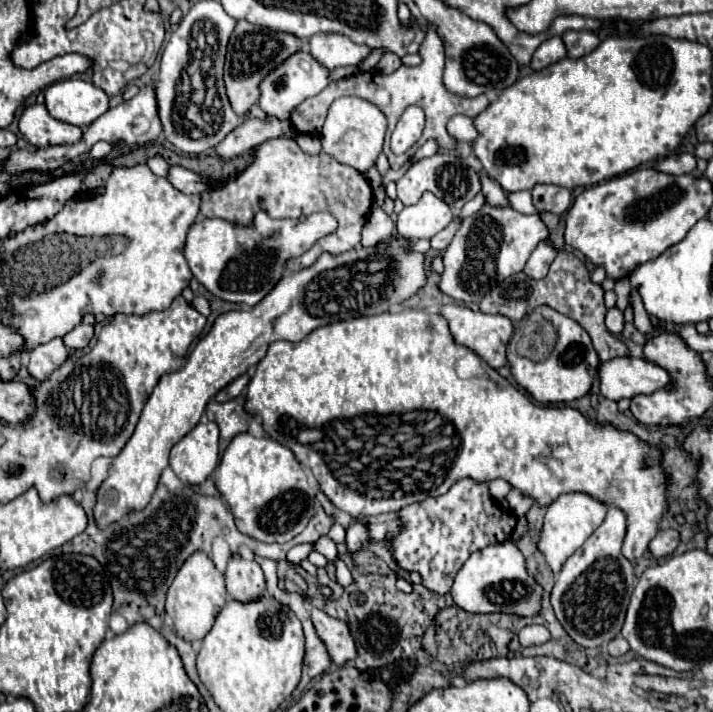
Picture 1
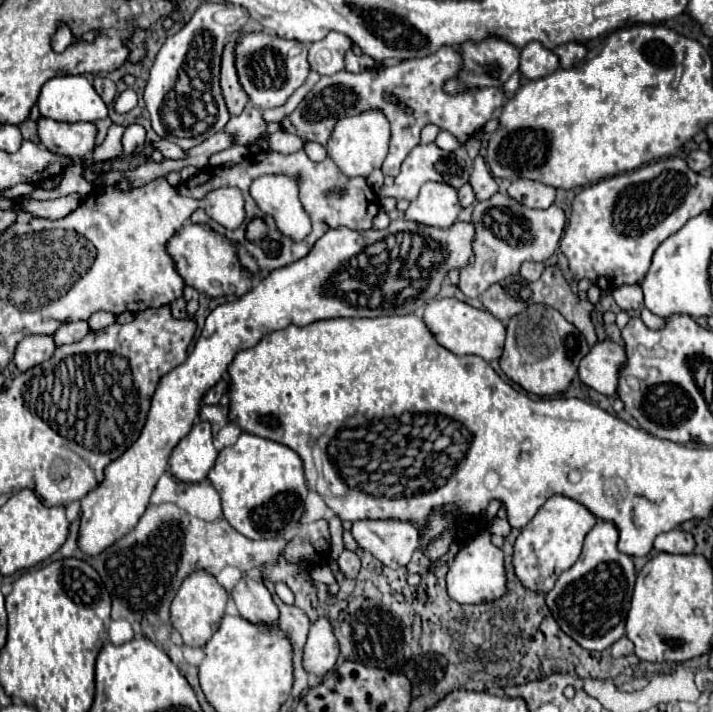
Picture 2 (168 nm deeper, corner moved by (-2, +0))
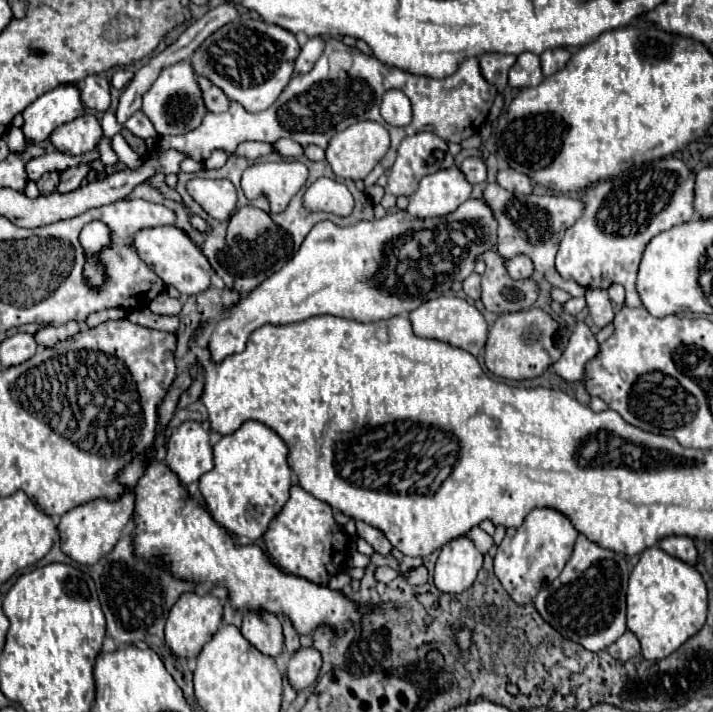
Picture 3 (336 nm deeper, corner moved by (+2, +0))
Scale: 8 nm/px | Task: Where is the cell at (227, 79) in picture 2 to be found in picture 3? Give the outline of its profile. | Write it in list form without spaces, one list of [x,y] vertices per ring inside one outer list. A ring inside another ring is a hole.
[[[199,77],[197,79],[201,89],[203,89],[203,97],[205,97],[205,105],[211,113],[223,113],[225,109],[229,109],[231,101],[229,97],[225,97],[225,93],[221,89],[217,89],[217,85],[213,85],[207,77]]]

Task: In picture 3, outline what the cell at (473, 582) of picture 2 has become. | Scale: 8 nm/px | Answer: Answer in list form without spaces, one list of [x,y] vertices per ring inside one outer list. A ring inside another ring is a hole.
[[[453,539],[443,545],[435,565],[435,585],[443,593],[463,593],[473,585],[483,565],[483,553],[469,539]]]

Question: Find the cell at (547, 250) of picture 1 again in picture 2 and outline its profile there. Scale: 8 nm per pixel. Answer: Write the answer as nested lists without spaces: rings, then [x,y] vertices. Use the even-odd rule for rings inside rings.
[[[523,263],[521,269],[519,269],[519,273],[527,281],[537,281],[537,277],[541,277],[543,269],[545,269],[543,263]]]

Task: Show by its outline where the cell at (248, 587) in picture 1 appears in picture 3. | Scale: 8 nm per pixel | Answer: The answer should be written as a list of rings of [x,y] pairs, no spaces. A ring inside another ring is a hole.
[[[257,609],[257,611],[247,611],[243,615],[243,625],[241,633],[247,637],[251,645],[255,645],[261,653],[277,657],[283,649],[283,633],[281,633],[281,623],[277,615]]]

